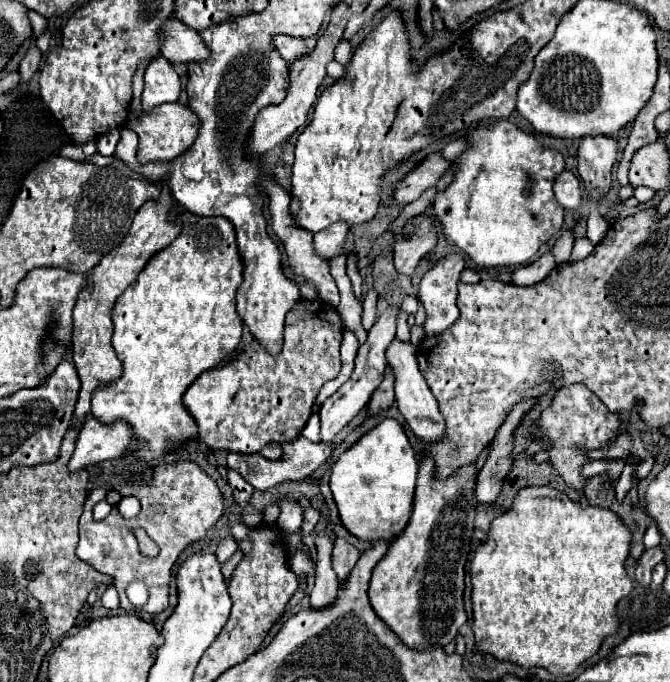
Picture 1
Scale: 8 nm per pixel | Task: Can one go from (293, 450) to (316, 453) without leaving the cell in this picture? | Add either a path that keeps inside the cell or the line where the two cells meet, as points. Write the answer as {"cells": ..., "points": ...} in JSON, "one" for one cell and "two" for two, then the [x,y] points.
{"cells":"one","points":[[304,457]]}

